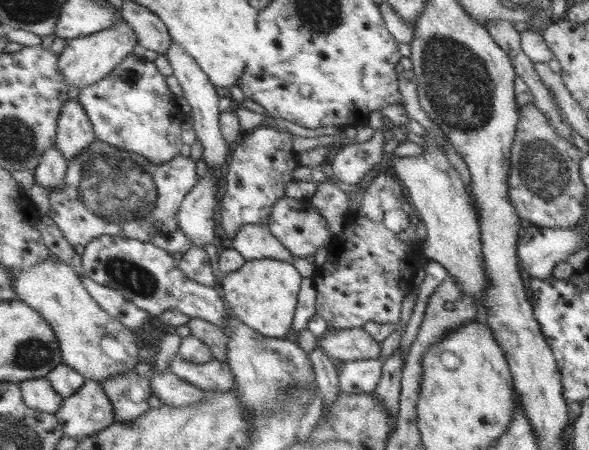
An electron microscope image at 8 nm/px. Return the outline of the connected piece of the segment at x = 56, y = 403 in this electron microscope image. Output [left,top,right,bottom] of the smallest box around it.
[19,377,64,414]

